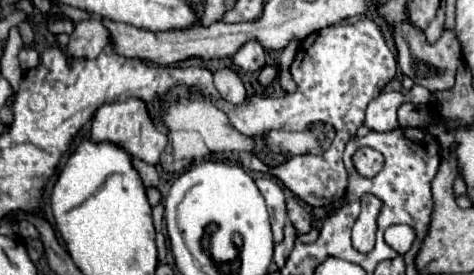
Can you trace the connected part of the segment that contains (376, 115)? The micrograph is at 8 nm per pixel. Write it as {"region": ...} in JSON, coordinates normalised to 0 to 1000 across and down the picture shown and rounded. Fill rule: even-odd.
{"region":[[[814,335],[793,349],[770,404],[768,458],[789,480],[823,480],[840,465],[840,422],[835,400],[852,371],[852,349],[844,335]]]}

